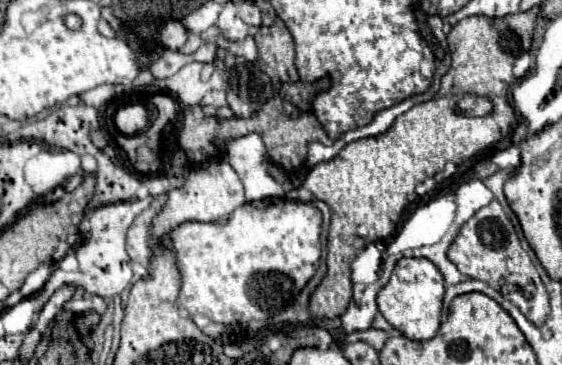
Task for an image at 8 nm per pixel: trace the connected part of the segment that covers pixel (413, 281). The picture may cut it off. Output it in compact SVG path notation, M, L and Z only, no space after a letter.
M401 258L391 274L389 284L379 292L377 306L385 320L411 340L429 340L437 334L443 314L445 280L437 266L427 258Z

